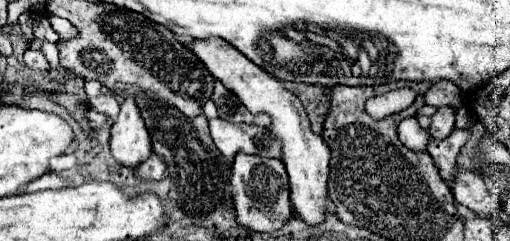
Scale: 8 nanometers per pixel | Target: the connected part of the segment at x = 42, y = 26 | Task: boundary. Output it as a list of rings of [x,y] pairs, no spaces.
[[[46,16],[34,20],[34,36],[40,38],[40,40],[48,40],[48,42],[58,42],[60,40],[58,34],[52,30],[52,26],[50,26]]]

